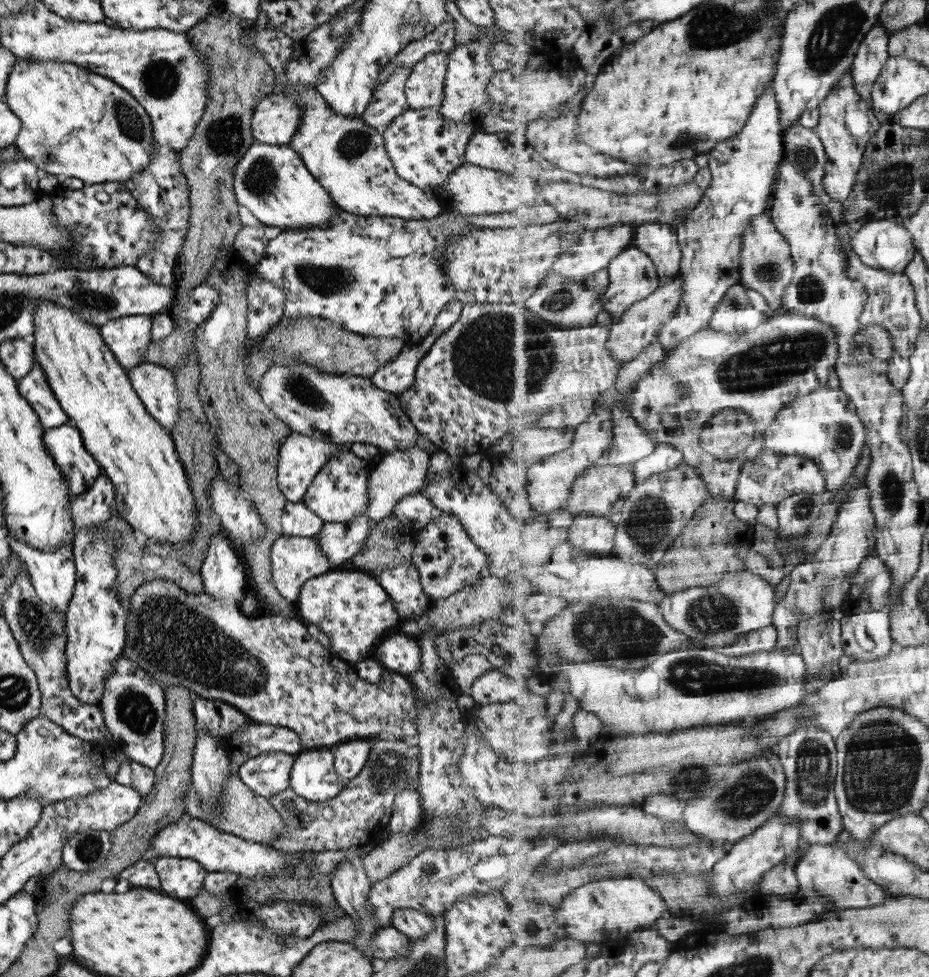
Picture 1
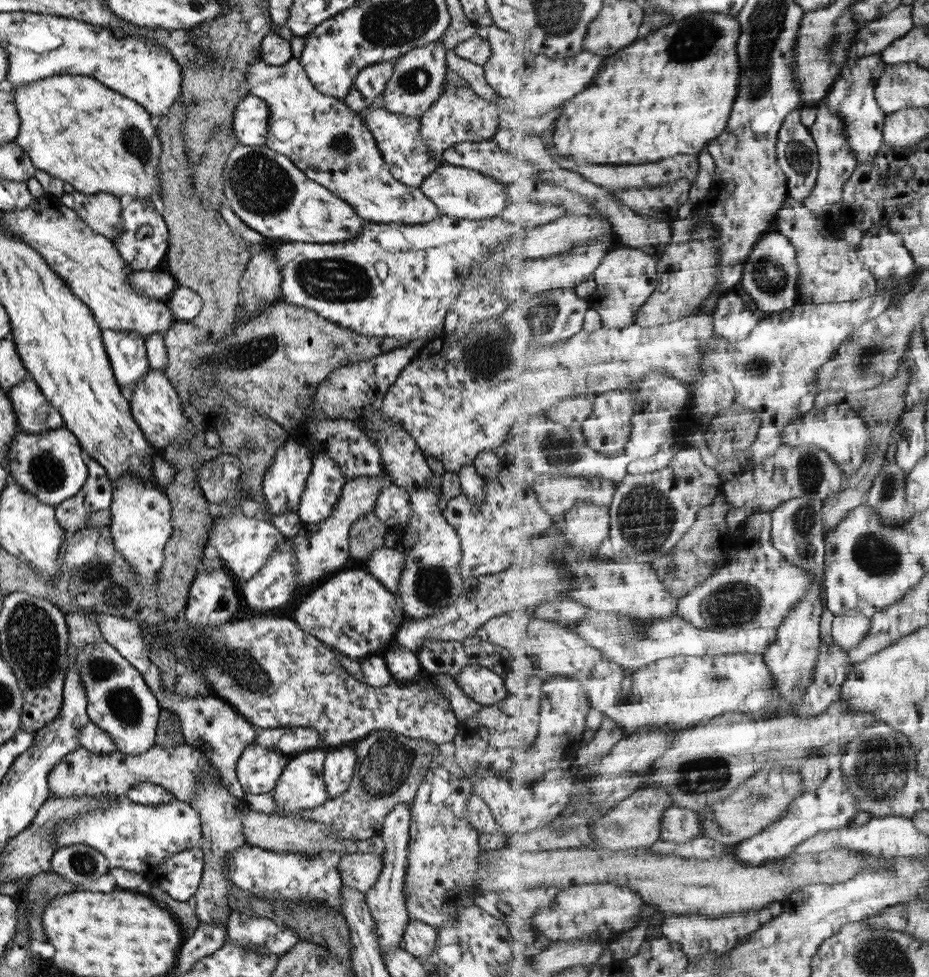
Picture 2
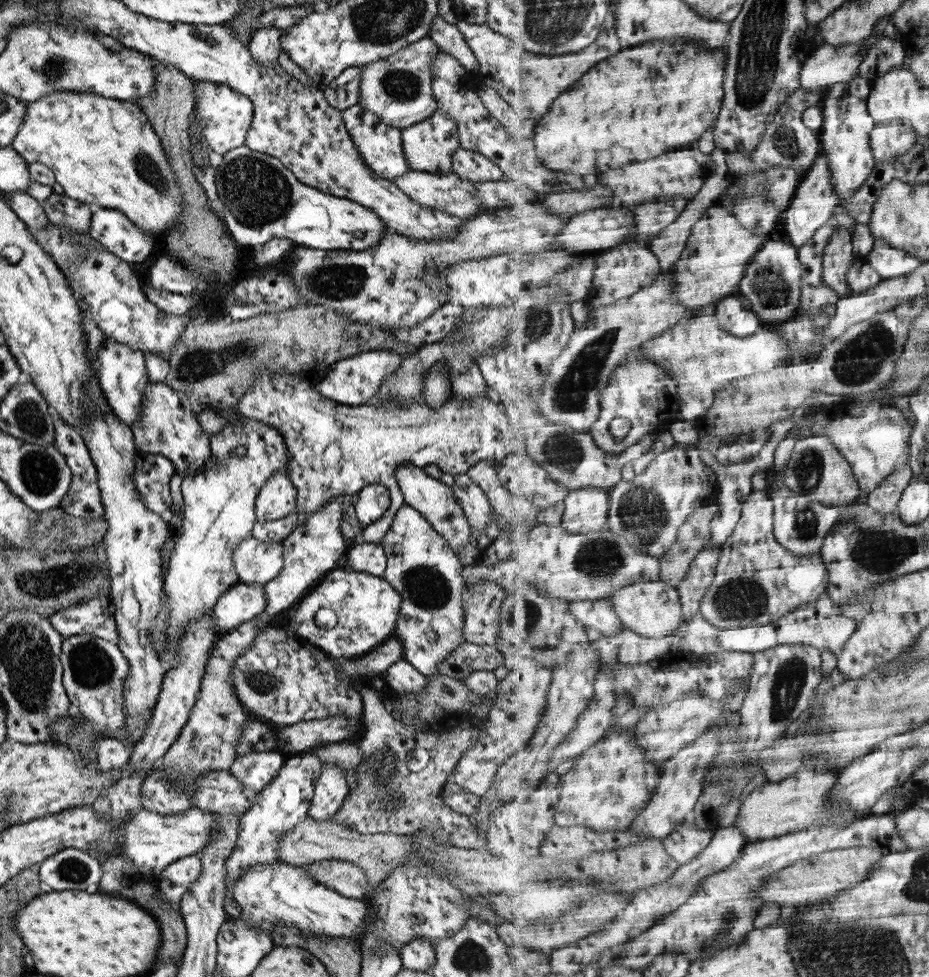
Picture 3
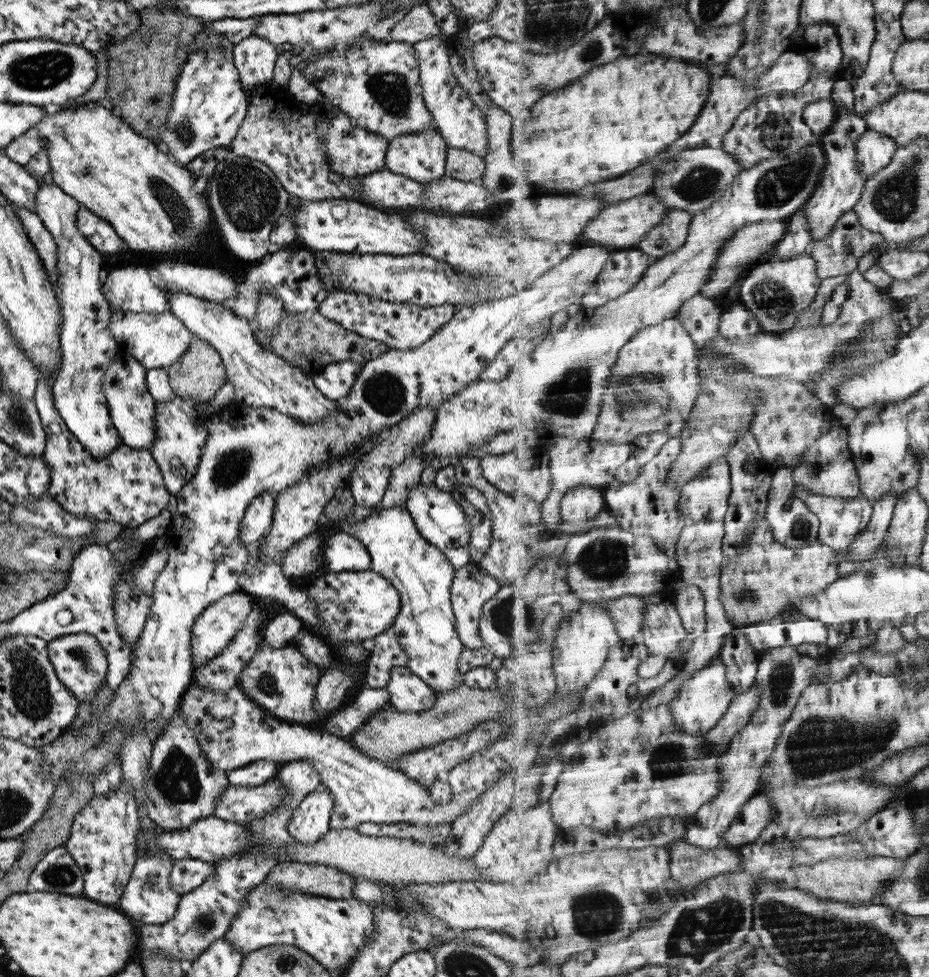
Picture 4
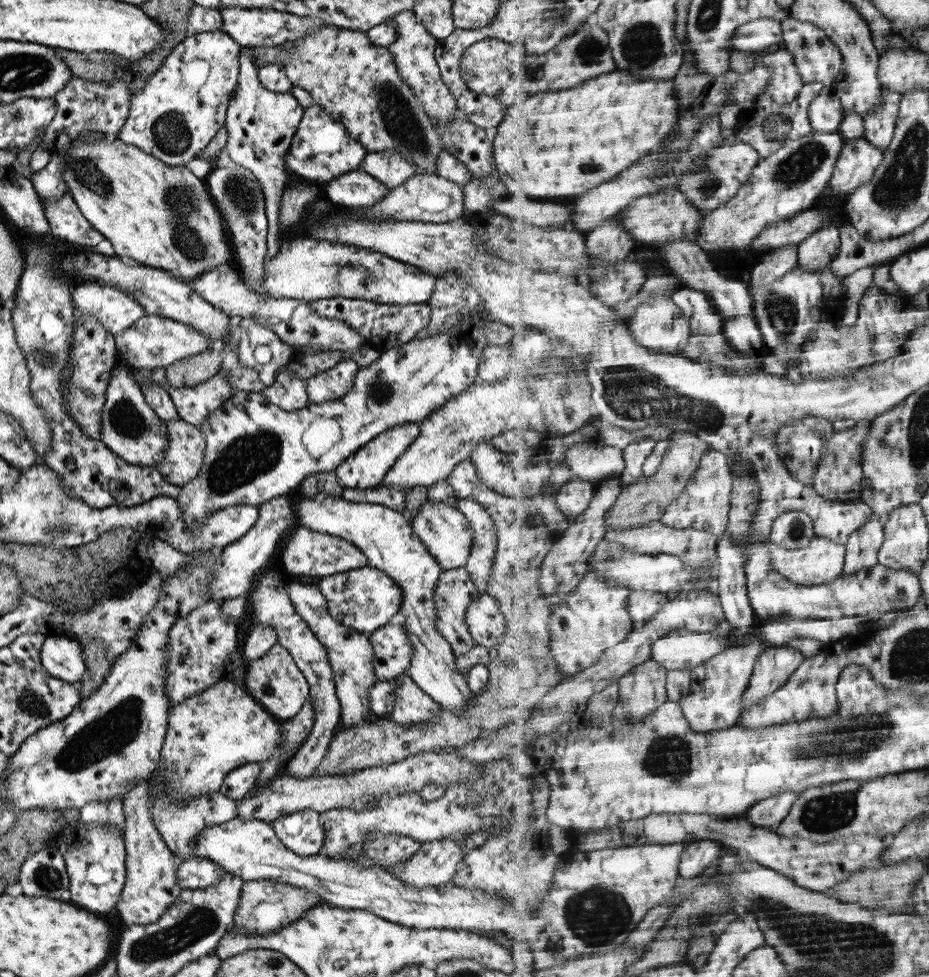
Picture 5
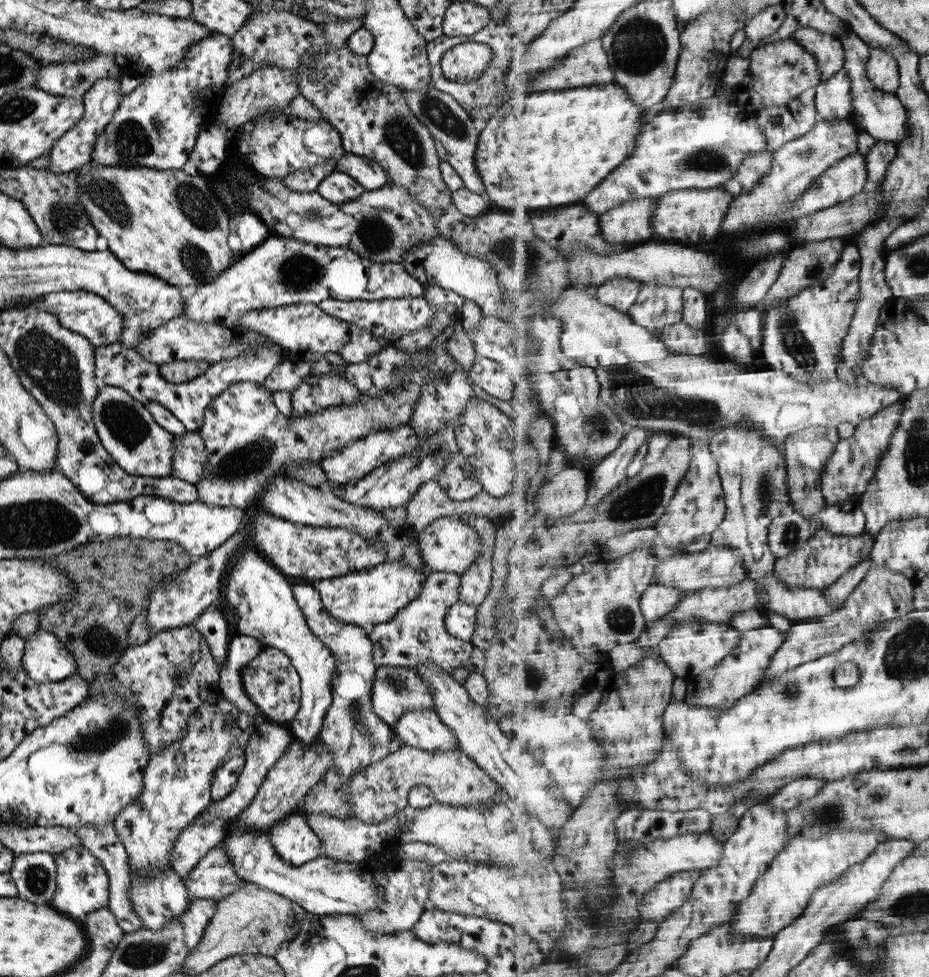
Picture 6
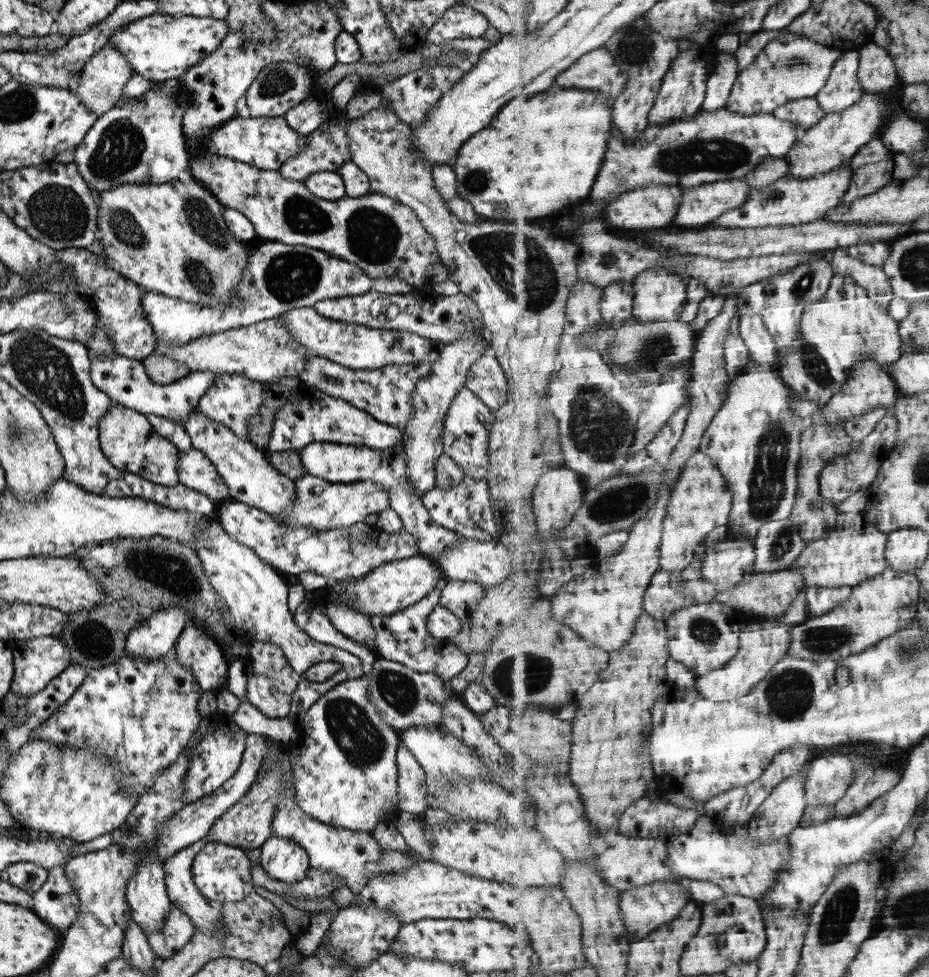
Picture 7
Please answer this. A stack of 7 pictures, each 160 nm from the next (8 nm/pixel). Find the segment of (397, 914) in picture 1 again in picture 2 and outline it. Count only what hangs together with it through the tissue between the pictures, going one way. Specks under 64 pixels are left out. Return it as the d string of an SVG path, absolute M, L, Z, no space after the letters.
M409 920L402 934L401 947L411 956L423 961L435 948L436 929L422 920Z

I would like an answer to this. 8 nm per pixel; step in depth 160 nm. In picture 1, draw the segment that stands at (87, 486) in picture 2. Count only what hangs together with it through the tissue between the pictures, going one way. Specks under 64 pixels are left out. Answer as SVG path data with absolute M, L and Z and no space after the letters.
M101 472L91 487L70 498L68 512L72 520L72 531L75 533L92 524L104 522L115 514L114 486Z

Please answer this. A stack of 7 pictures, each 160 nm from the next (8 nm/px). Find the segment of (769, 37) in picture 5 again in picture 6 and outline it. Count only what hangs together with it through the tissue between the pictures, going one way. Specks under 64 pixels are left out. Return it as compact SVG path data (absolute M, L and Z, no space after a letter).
M774 4L762 10L755 18L747 22L746 35L747 39L755 44L772 34L775 34L788 19L784 4Z

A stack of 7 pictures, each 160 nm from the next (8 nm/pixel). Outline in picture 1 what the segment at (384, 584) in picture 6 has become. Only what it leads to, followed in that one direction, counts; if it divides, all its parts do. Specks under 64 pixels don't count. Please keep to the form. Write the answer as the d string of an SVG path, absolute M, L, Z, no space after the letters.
M342 569L329 570L306 580L296 599L298 616L303 623L311 623L329 639L329 647L333 656L338 656L351 664L364 660L384 636L397 629L400 618L395 612L391 600L378 584L376 577L368 572Z

